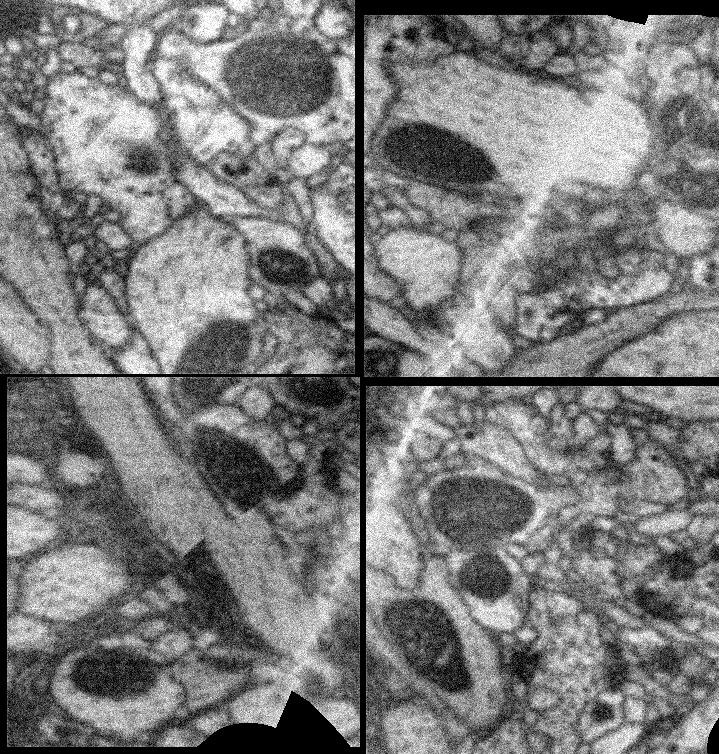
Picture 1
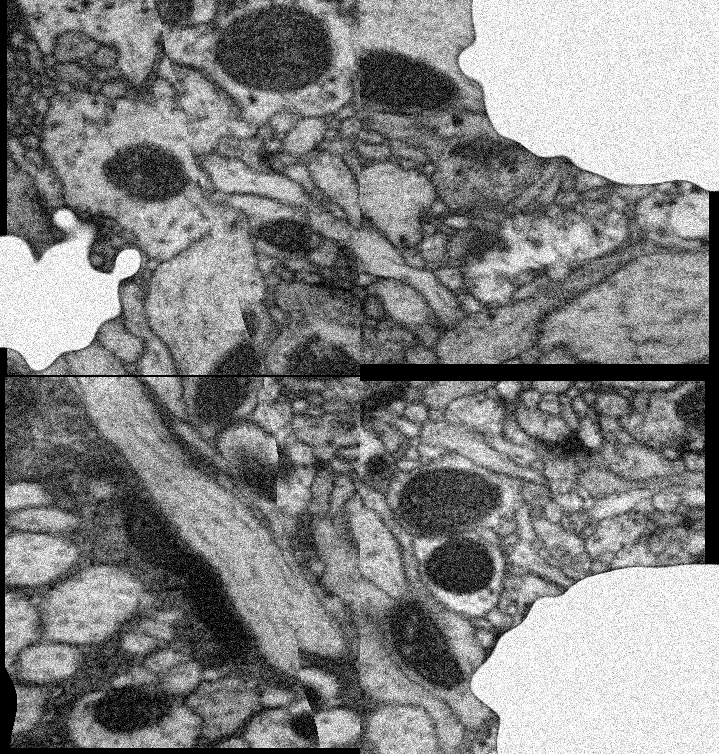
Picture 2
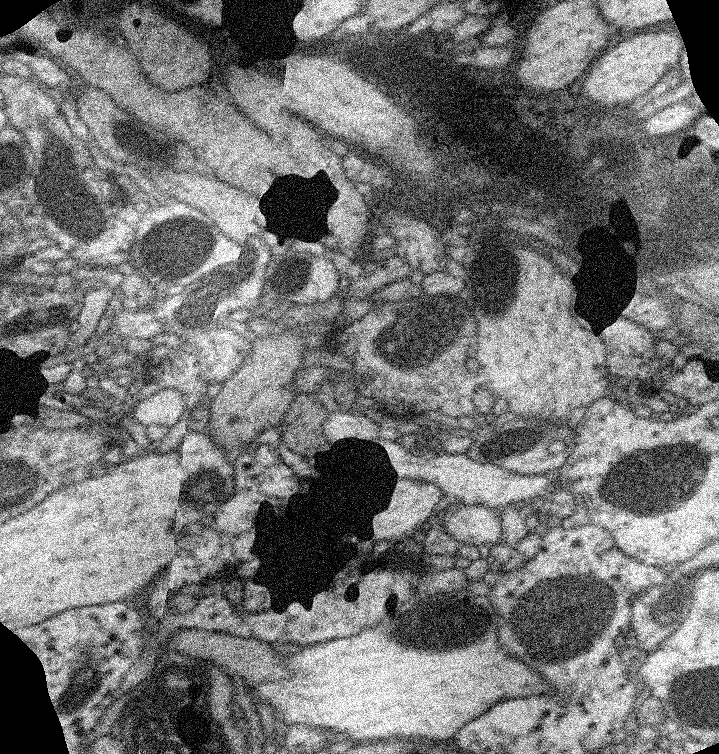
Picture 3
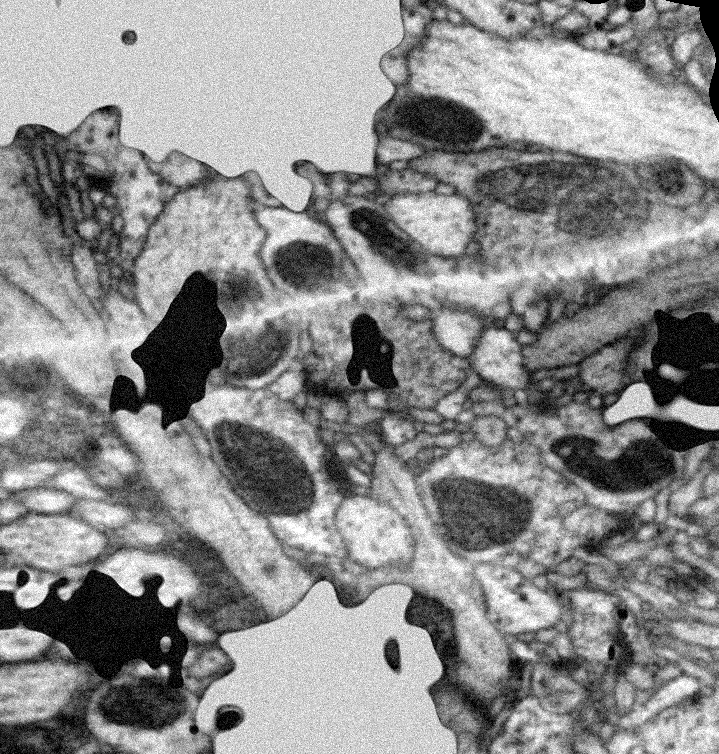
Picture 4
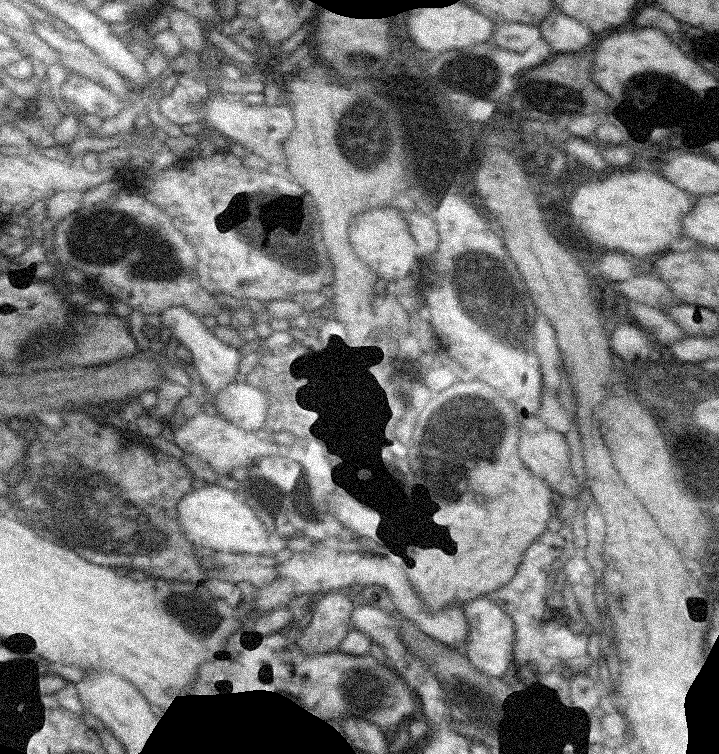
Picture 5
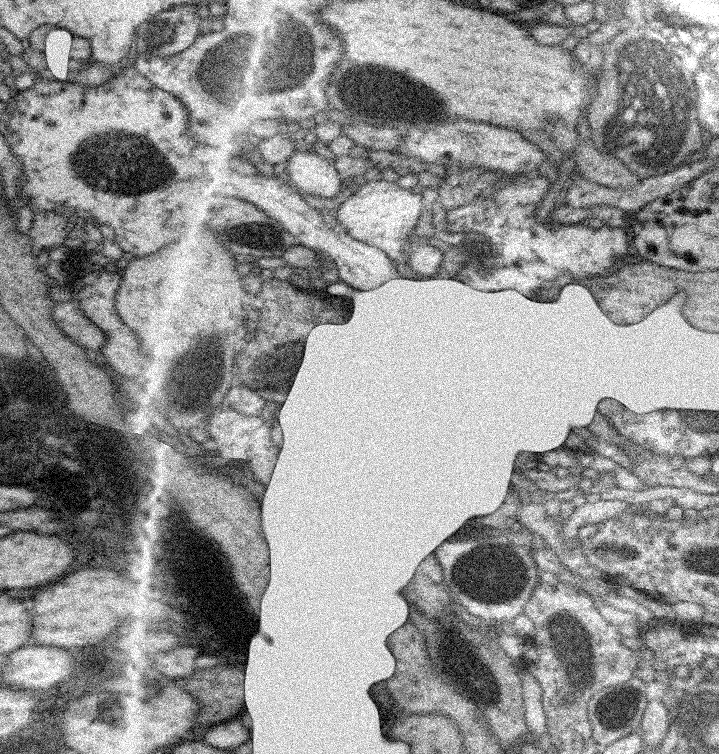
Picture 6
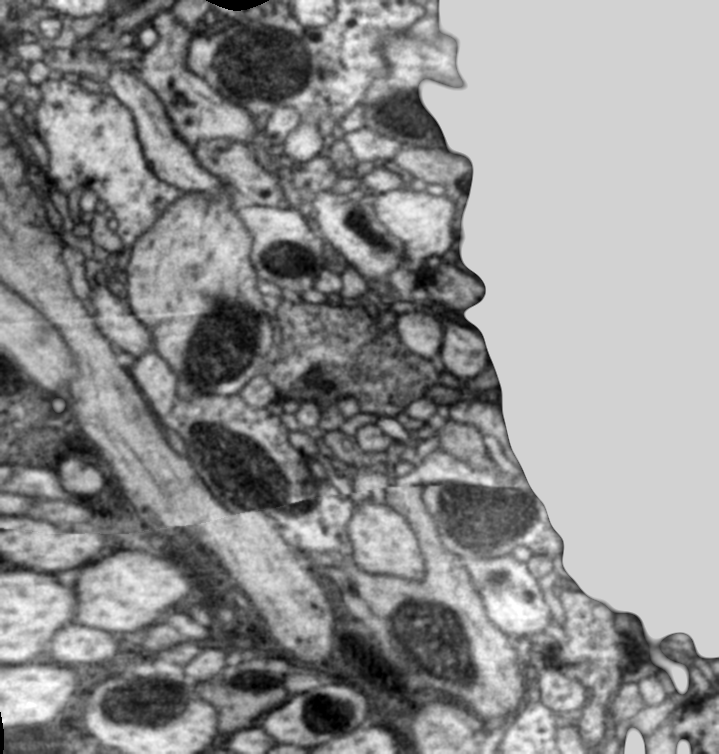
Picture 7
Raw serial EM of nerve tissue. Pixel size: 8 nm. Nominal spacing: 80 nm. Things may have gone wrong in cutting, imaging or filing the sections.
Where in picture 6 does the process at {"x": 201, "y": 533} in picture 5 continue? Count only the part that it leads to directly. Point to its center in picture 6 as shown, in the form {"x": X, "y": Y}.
{"x": 382, "y": 214}

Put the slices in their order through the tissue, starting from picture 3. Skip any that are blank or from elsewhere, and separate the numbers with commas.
3, 6, 2, 1, 7, 4, 5

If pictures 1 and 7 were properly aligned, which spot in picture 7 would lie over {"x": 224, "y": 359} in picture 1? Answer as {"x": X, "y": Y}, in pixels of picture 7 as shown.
{"x": 228, "y": 352}

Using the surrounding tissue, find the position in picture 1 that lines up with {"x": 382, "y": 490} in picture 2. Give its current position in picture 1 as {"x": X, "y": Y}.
{"x": 409, "y": 493}

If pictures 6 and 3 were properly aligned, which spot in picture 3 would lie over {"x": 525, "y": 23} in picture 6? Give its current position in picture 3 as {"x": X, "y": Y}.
{"x": 326, "y": 746}

